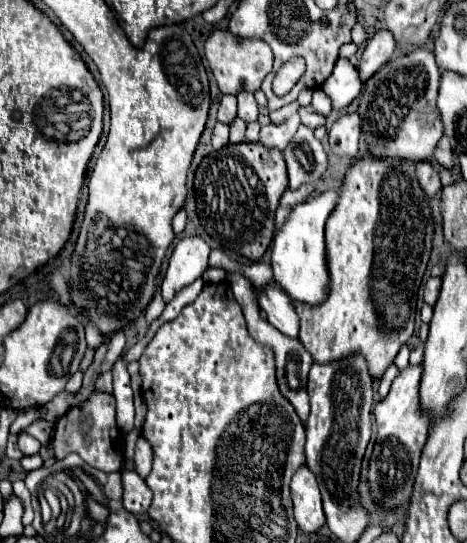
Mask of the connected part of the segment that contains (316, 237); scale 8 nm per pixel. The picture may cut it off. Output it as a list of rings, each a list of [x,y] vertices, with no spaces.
[[[326,190],[316,198],[296,204],[294,208],[290,208],[282,228],[274,232],[274,242],[272,242],[274,282],[278,282],[278,286],[286,296],[304,302],[308,306],[322,304],[322,300],[326,300],[326,292],[330,290],[330,274],[326,272],[324,226],[336,206],[336,200],[338,200],[338,190]]]

